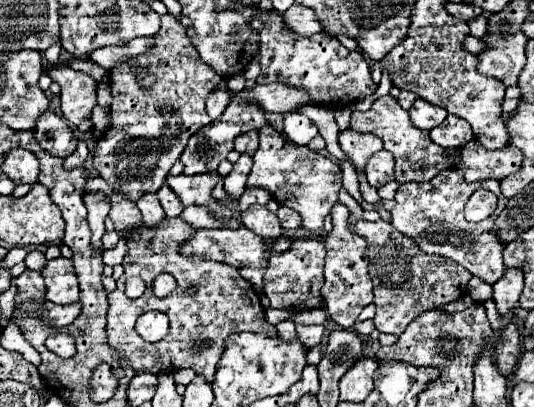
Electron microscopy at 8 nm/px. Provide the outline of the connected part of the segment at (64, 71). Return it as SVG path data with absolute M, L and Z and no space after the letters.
M48 66L44 72L62 88L62 114L72 126L90 118L96 104L96 82L84 72L76 72L68 66Z

